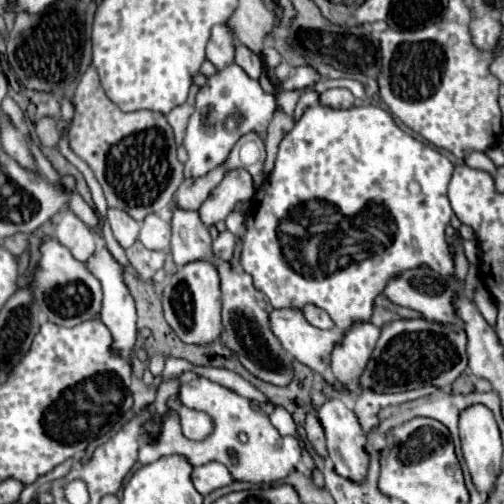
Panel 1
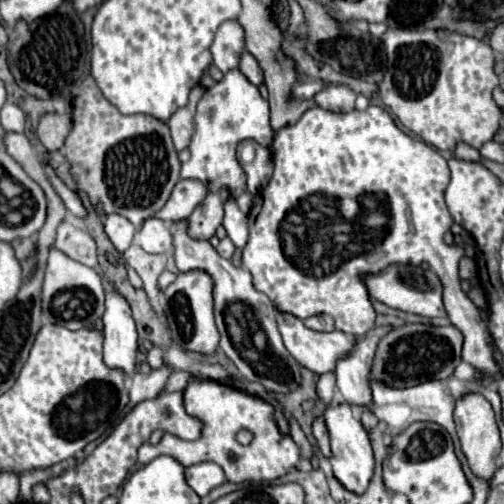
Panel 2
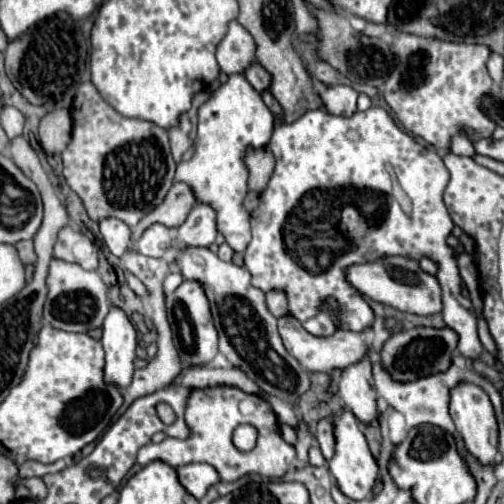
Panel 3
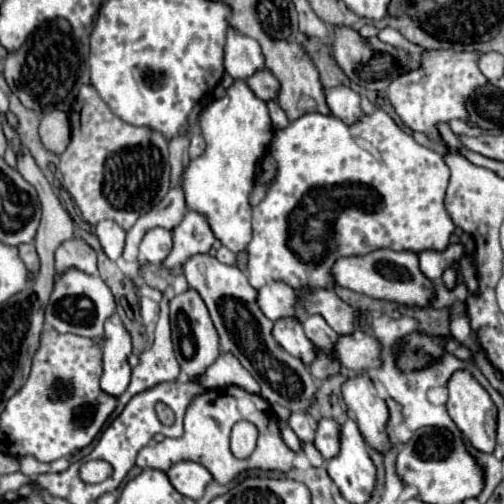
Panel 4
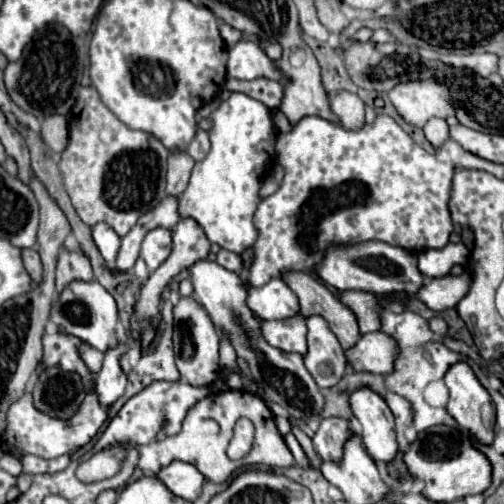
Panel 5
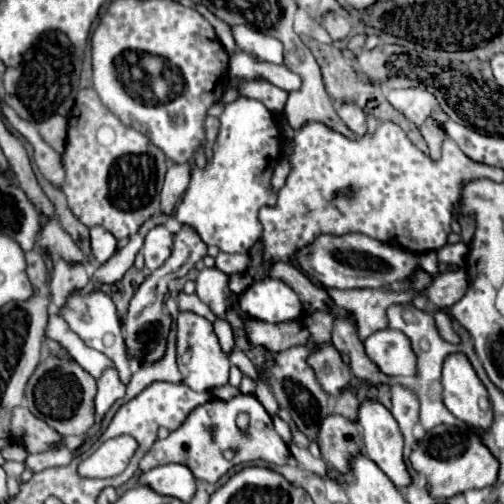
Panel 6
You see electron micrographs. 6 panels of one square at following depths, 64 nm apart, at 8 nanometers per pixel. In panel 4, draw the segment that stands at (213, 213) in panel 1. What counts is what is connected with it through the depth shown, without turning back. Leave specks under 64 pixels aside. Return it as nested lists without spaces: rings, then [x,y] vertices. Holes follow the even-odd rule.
[[[186,212],[184,220],[172,232],[174,248],[162,262],[162,270],[166,272],[176,270],[194,254],[208,254],[214,244],[212,230],[208,228],[208,224],[204,224],[204,216],[196,216],[196,212]]]

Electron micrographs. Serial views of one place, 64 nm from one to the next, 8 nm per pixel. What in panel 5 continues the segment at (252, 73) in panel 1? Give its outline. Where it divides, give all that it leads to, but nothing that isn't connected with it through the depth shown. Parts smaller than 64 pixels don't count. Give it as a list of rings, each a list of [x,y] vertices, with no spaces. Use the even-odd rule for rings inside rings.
[[[226,78],[224,88],[228,88],[230,92],[244,92],[250,98],[256,98],[260,102],[264,102],[270,110],[278,110],[280,102],[284,98],[284,88],[274,82],[274,80],[264,80],[264,78],[256,78],[256,80],[236,80],[236,78]]]

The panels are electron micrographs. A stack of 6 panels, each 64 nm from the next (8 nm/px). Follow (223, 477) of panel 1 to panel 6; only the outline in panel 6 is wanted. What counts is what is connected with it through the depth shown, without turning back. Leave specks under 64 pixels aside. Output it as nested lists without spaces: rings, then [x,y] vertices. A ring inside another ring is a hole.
[[[164,464],[144,472],[138,478],[140,486],[148,486],[160,496],[172,496],[182,502],[190,502],[196,490],[196,480],[192,472],[182,464]]]

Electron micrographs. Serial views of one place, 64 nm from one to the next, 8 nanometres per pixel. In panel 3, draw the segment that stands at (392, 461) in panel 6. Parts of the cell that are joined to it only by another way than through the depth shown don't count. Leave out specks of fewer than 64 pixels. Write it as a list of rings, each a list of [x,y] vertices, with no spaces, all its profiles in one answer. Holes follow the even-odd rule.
[[[368,356],[366,360],[344,368],[338,388],[340,388],[340,398],[344,400],[344,404],[364,426],[372,426],[376,420],[380,420],[378,396],[374,390],[372,364]]]

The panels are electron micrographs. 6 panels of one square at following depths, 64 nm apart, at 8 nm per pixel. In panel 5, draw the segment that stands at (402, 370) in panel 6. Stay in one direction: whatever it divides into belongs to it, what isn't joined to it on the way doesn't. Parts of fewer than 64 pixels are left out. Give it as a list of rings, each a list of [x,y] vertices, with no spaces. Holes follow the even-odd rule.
[[[378,330],[360,336],[360,342],[356,348],[348,350],[346,356],[356,372],[374,372],[374,374],[392,374],[394,372],[394,360],[398,358],[398,342]]]

